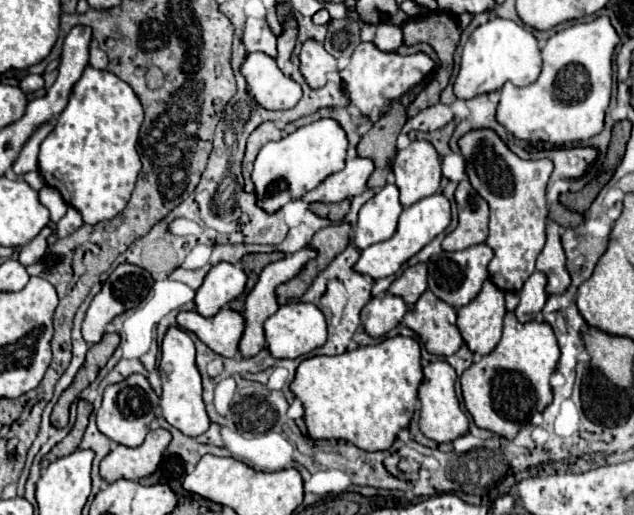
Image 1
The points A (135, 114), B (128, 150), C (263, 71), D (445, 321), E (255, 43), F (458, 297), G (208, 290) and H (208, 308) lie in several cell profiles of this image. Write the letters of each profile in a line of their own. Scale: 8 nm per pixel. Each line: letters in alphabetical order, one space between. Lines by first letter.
A B
C
D
E
F
G H

